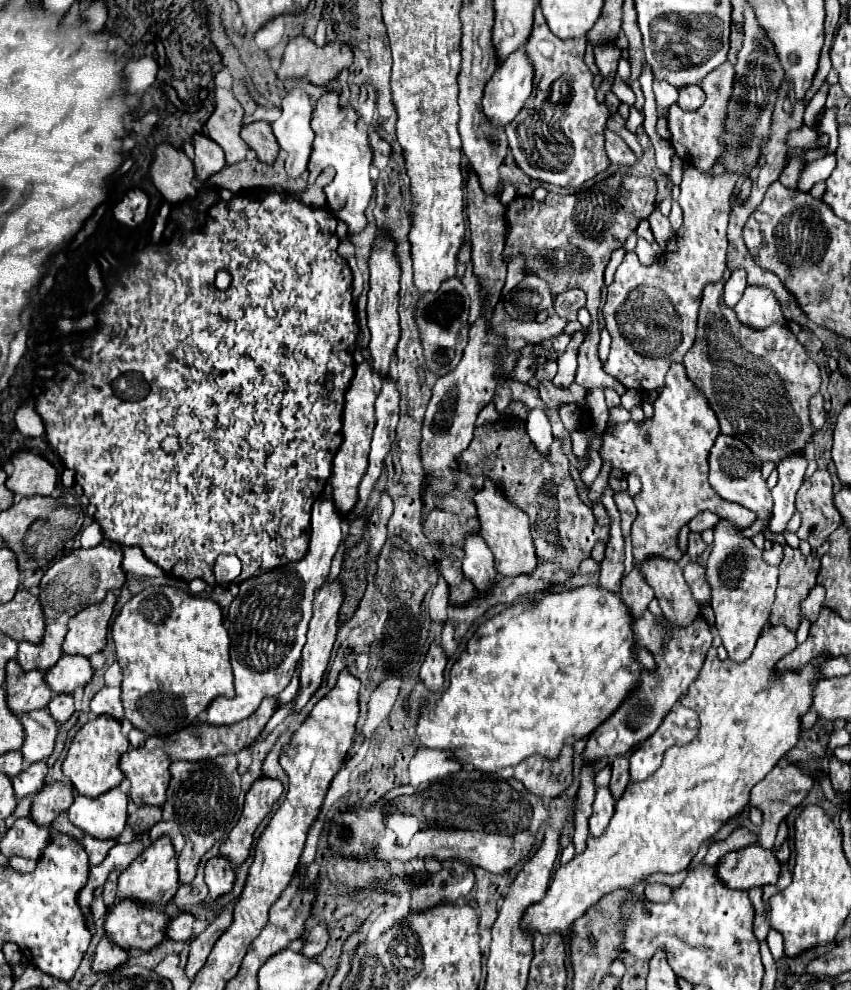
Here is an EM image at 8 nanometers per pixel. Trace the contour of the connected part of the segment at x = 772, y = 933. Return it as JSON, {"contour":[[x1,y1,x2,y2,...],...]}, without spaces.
{"contour":[[769,929,769,935,767,935,767,943,769,943,769,949,771,949,771,955,775,961,781,959,783,955,783,937,777,929]]}

